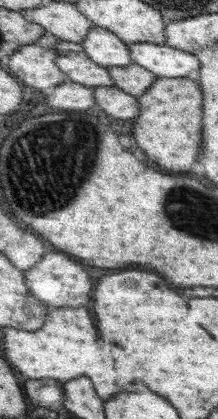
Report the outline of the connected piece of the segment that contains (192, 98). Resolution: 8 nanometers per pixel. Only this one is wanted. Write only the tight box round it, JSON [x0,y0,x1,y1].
[133,78,201,173]

